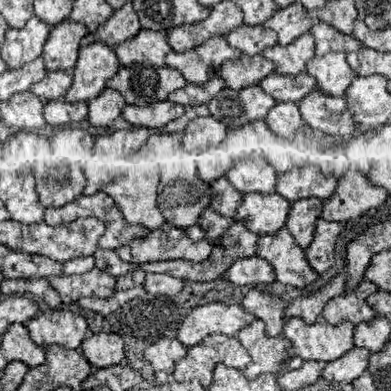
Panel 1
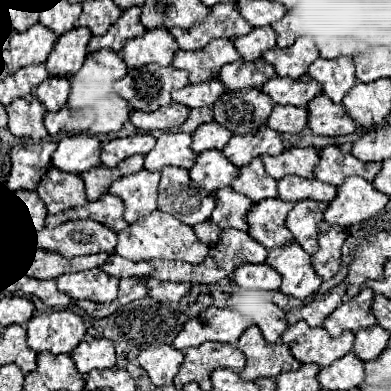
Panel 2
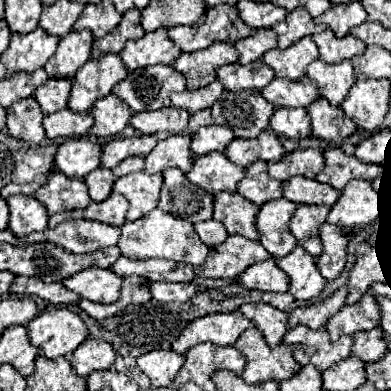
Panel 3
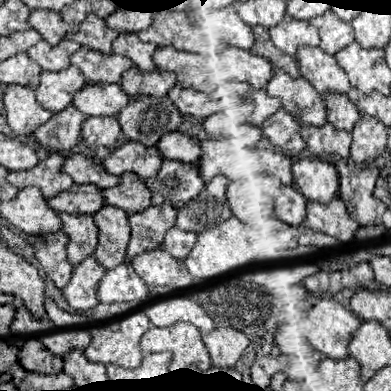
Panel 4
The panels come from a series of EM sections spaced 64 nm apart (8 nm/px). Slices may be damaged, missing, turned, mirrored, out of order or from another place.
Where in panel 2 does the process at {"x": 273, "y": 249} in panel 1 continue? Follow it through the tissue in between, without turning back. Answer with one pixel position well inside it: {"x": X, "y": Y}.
{"x": 299, "y": 280}

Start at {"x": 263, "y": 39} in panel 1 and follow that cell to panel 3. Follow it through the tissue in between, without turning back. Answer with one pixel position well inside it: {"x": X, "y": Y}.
{"x": 251, "y": 49}

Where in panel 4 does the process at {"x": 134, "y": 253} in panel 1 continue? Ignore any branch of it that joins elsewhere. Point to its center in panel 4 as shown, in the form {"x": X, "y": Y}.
{"x": 232, "y": 250}

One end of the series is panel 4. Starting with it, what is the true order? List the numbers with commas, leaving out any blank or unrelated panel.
4, 3, 2, 1

